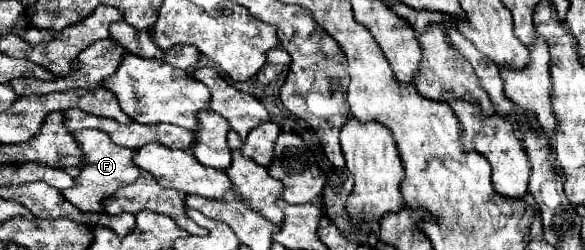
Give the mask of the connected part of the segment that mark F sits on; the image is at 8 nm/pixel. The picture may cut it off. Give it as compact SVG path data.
M81 129L73 133L75 141L79 143L81 151L83 151L83 167L81 173L75 179L75 187L73 189L61 189L61 195L75 205L77 209L83 211L103 211L101 201L109 195L113 195L121 185L131 185L137 175L139 175L139 167L133 165L133 149L115 145L107 133L101 133L99 129Z

